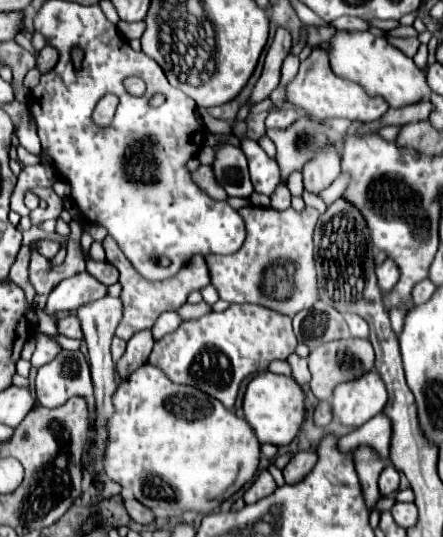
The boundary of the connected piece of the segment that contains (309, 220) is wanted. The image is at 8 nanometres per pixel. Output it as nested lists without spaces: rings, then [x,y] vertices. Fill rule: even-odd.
[[[242,207],[238,209],[238,213],[246,223],[246,241],[240,247],[240,251],[232,255],[206,255],[206,263],[210,269],[210,283],[216,287],[220,299],[228,303],[258,303],[276,309],[288,317],[294,317],[302,309],[310,309],[318,301],[312,233],[320,213],[312,207],[306,207],[304,213],[296,213],[294,209],[274,211],[264,207]],[[274,261],[286,261],[294,265],[292,295],[286,297],[284,301],[272,299],[262,293],[262,281],[266,269]]]

